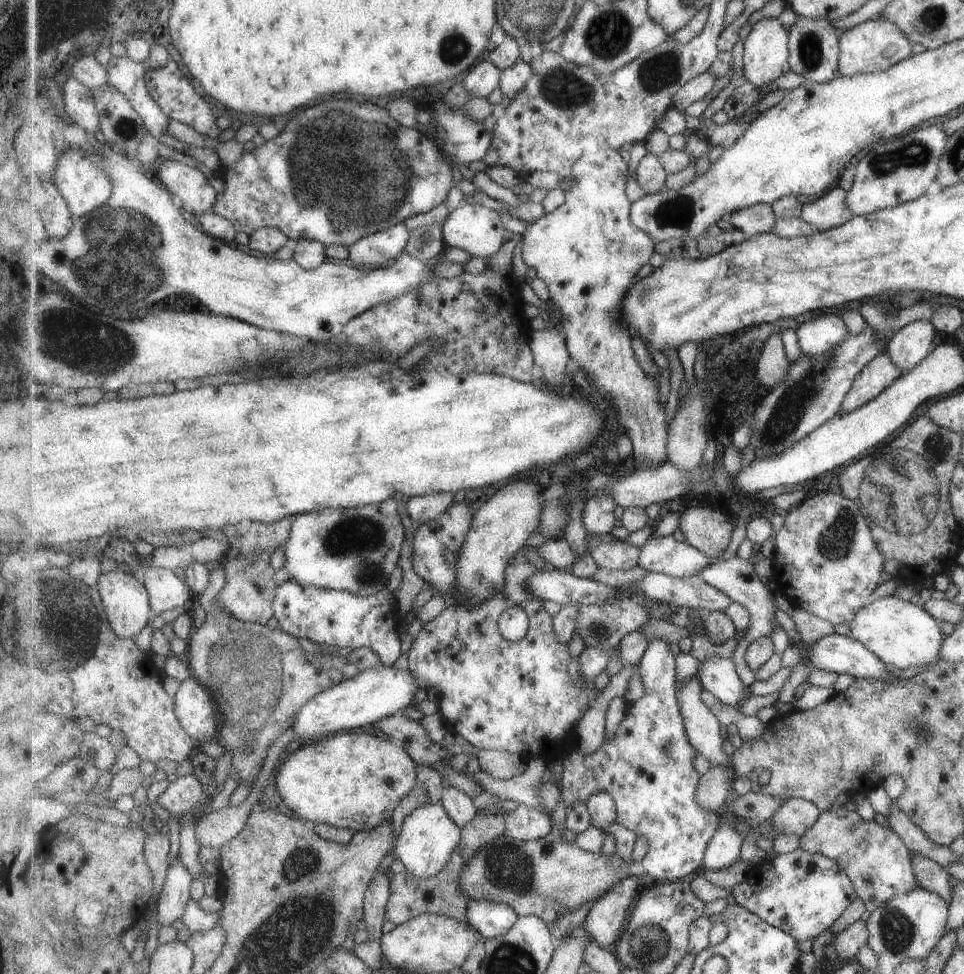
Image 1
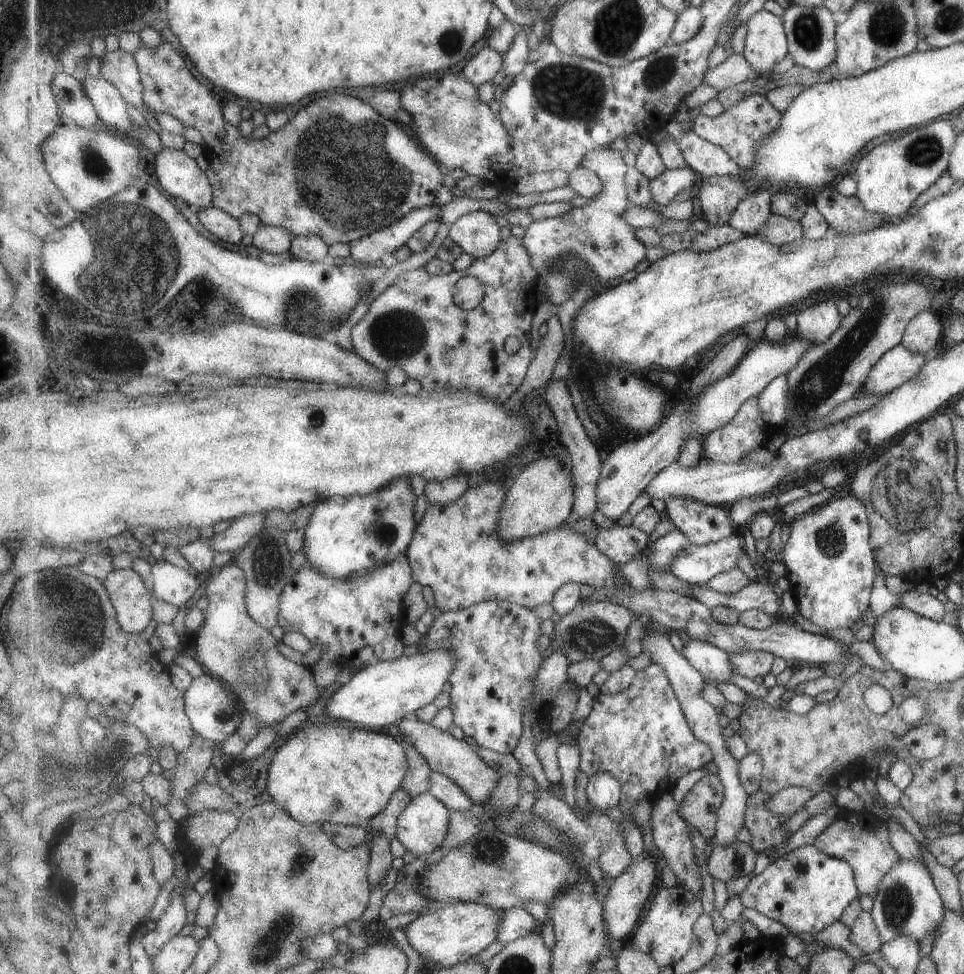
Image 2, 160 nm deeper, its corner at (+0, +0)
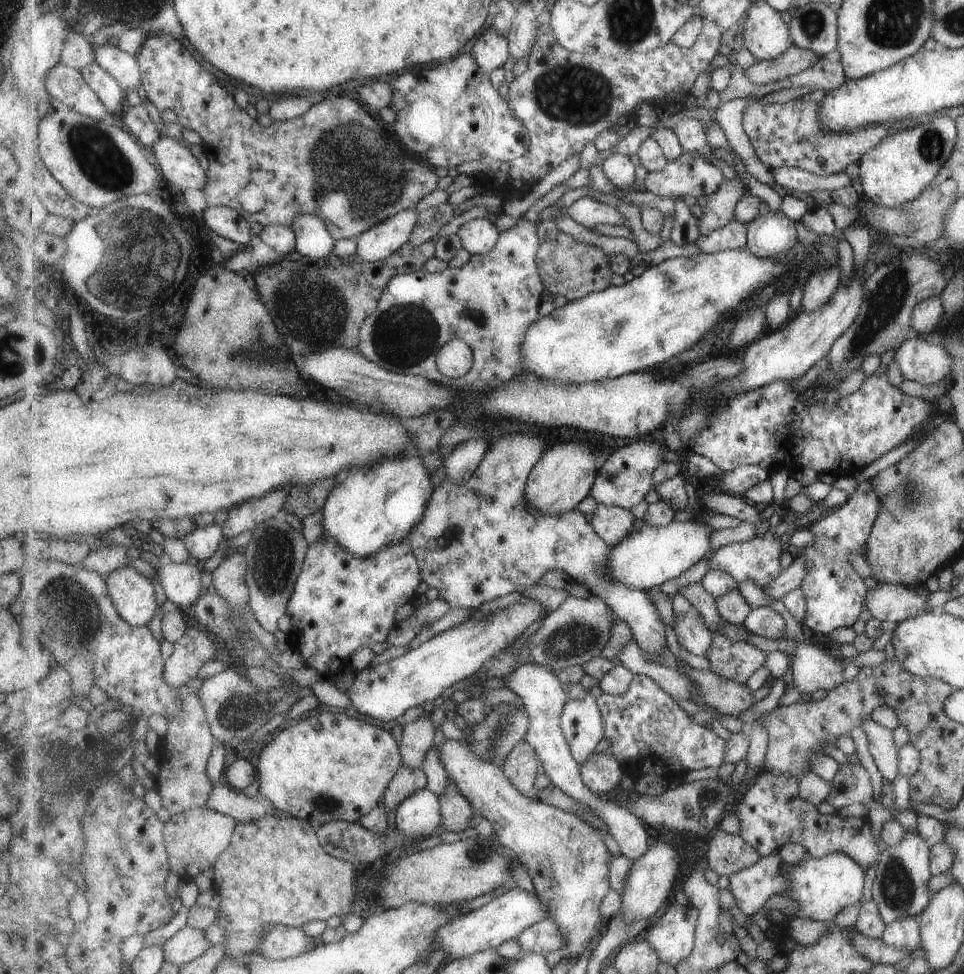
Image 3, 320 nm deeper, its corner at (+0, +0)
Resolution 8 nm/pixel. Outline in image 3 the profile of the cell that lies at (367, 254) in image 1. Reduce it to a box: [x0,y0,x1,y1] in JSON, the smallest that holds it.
[356,208,419,263]

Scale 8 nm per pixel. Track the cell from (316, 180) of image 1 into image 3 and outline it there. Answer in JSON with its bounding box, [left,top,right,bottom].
[137,35,439,242]

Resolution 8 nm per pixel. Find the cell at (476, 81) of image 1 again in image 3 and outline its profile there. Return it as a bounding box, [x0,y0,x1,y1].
[473,26,509,74]

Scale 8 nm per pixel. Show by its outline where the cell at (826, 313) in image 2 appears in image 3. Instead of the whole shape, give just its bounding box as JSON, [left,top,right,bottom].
[802,265,838,312]

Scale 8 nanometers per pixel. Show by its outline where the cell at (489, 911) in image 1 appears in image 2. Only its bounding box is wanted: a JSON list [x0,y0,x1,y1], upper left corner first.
[498,908,539,944]

